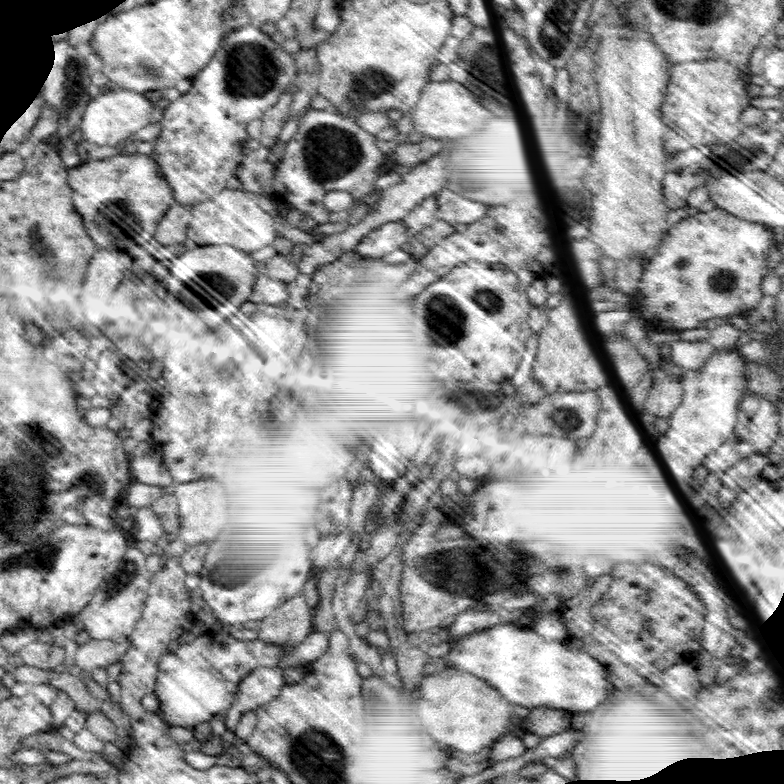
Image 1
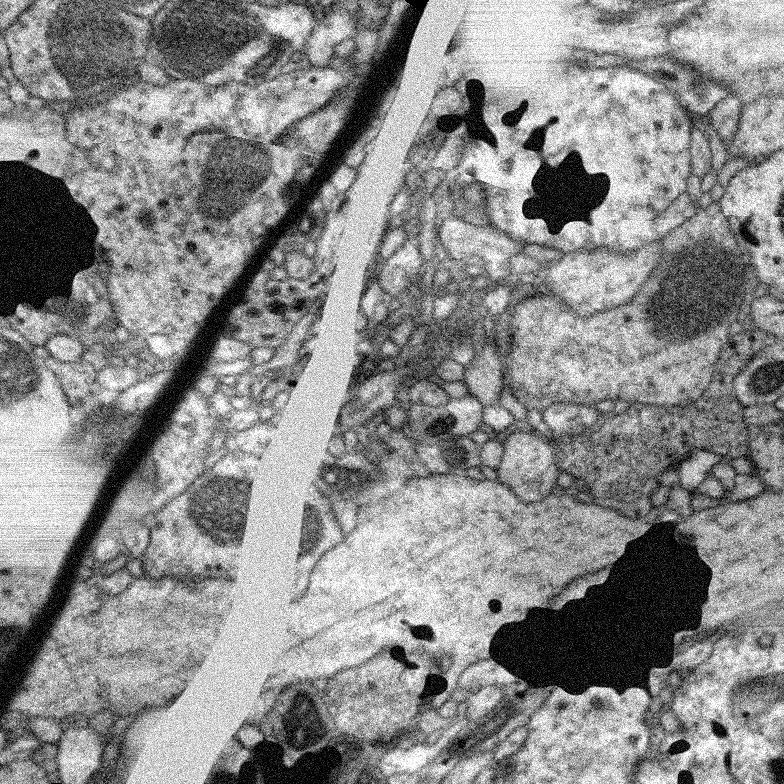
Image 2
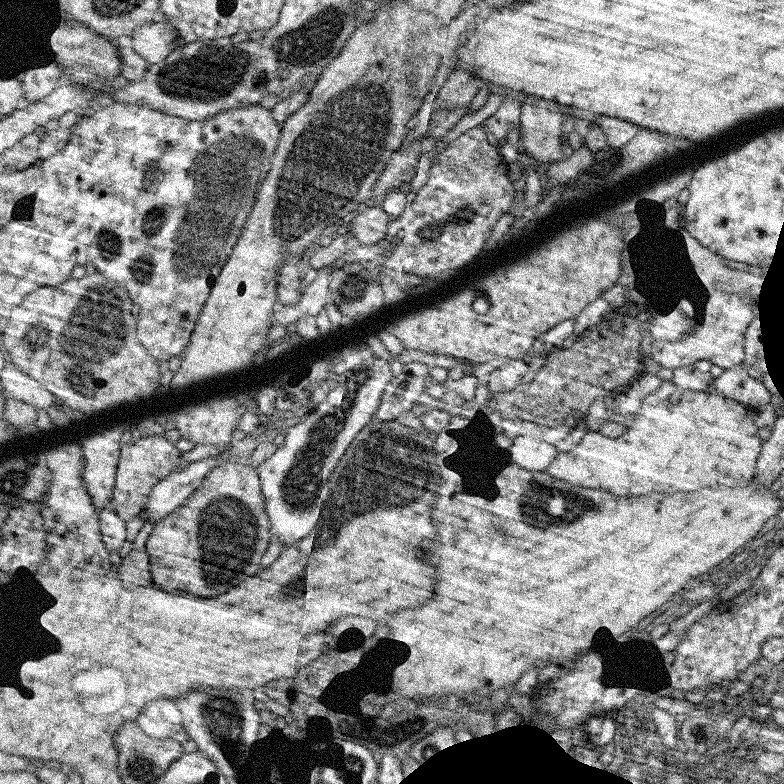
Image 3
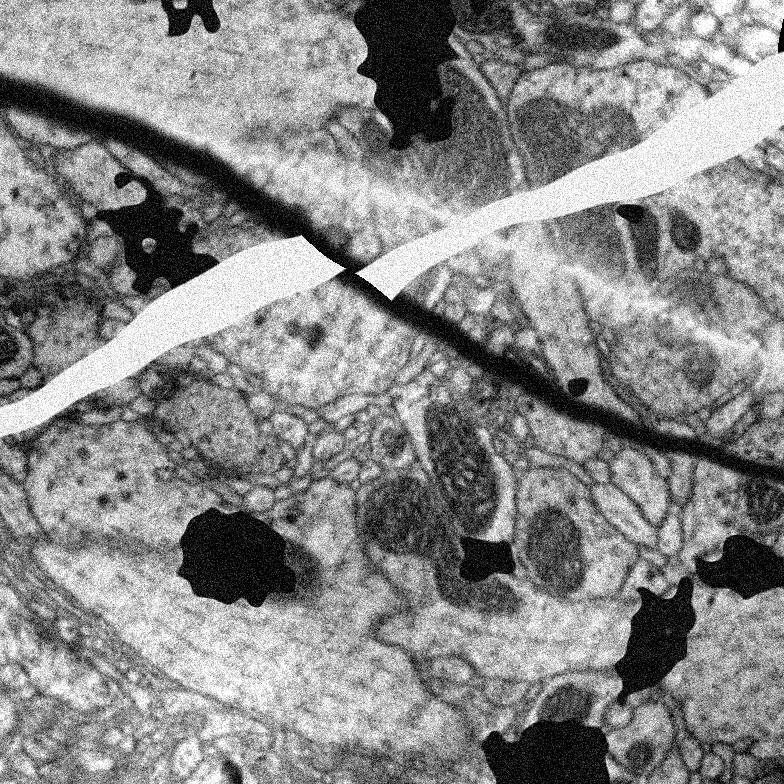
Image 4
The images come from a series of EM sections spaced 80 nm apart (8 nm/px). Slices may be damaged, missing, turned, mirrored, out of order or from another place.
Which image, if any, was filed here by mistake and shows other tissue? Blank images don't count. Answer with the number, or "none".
1

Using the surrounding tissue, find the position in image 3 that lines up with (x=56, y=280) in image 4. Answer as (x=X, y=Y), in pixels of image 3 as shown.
(x=715, y=271)

